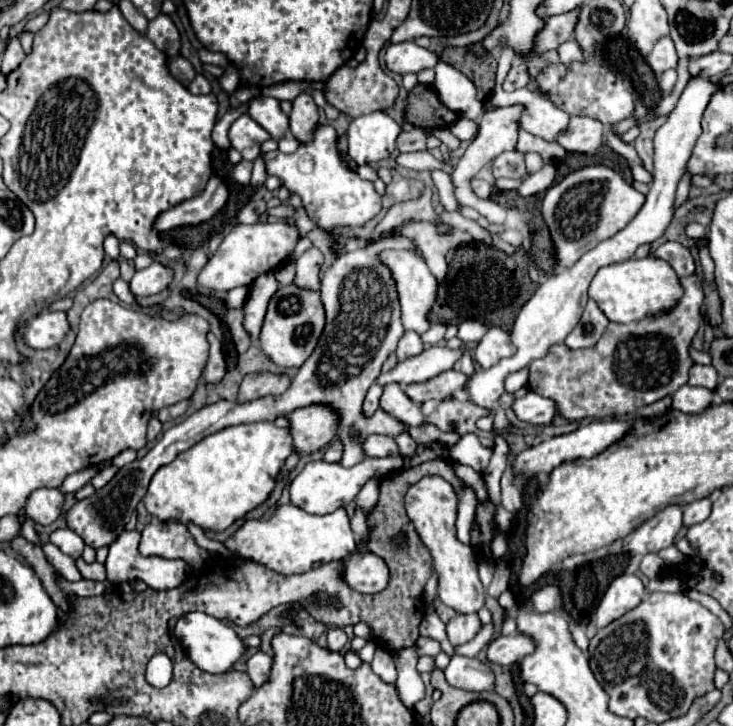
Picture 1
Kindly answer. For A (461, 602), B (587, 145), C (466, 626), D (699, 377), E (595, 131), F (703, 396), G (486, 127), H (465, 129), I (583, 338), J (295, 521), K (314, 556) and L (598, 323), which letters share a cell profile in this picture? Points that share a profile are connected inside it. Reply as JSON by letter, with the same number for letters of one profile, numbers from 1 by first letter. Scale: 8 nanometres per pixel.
{"A":1,"B":2,"C":3,"D":4,"E":2,"F":5,"G":6,"H":7,"I":8,"J":9,"K":9,"L":8}

